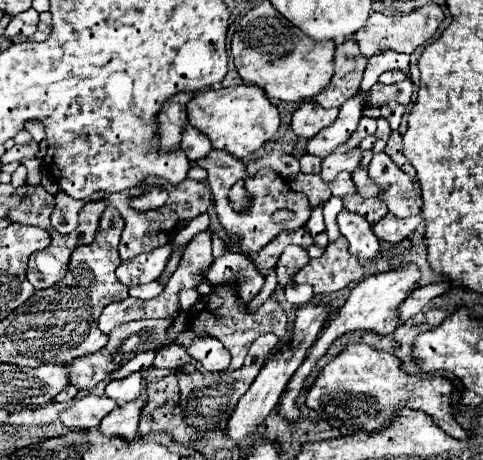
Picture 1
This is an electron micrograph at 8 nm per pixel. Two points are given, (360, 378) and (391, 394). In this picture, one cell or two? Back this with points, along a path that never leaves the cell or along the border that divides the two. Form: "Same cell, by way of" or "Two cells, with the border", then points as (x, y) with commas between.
Same cell, by way of (379, 382)

